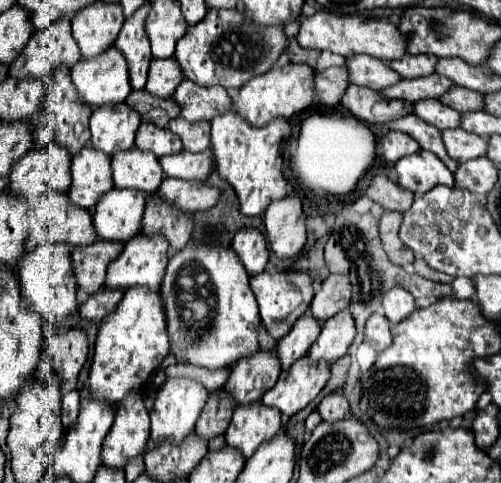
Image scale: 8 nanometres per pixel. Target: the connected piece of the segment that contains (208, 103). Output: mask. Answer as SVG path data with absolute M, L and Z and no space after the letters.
M187 78L177 86L173 98L181 106L181 116L191 122L213 120L217 114L223 114L227 112L227 108L233 106L223 86L203 88Z

